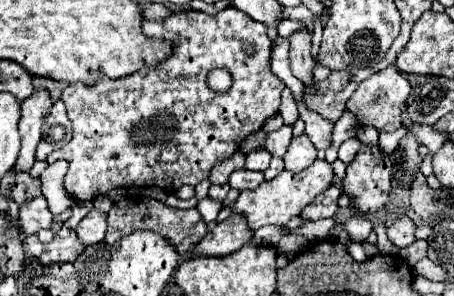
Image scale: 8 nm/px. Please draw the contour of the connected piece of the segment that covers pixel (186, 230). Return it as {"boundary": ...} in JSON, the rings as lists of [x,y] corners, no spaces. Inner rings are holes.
{"boundary":[[[128,195],[112,205],[112,209],[108,213],[106,243],[118,241],[120,237],[128,235],[128,231],[132,231],[132,229],[150,229],[150,231],[156,231],[156,233],[168,237],[180,255],[192,253],[194,247],[200,243],[200,239],[208,233],[208,225],[202,219],[198,209],[168,207],[166,203],[152,199],[152,197],[144,197],[144,195]]]}

